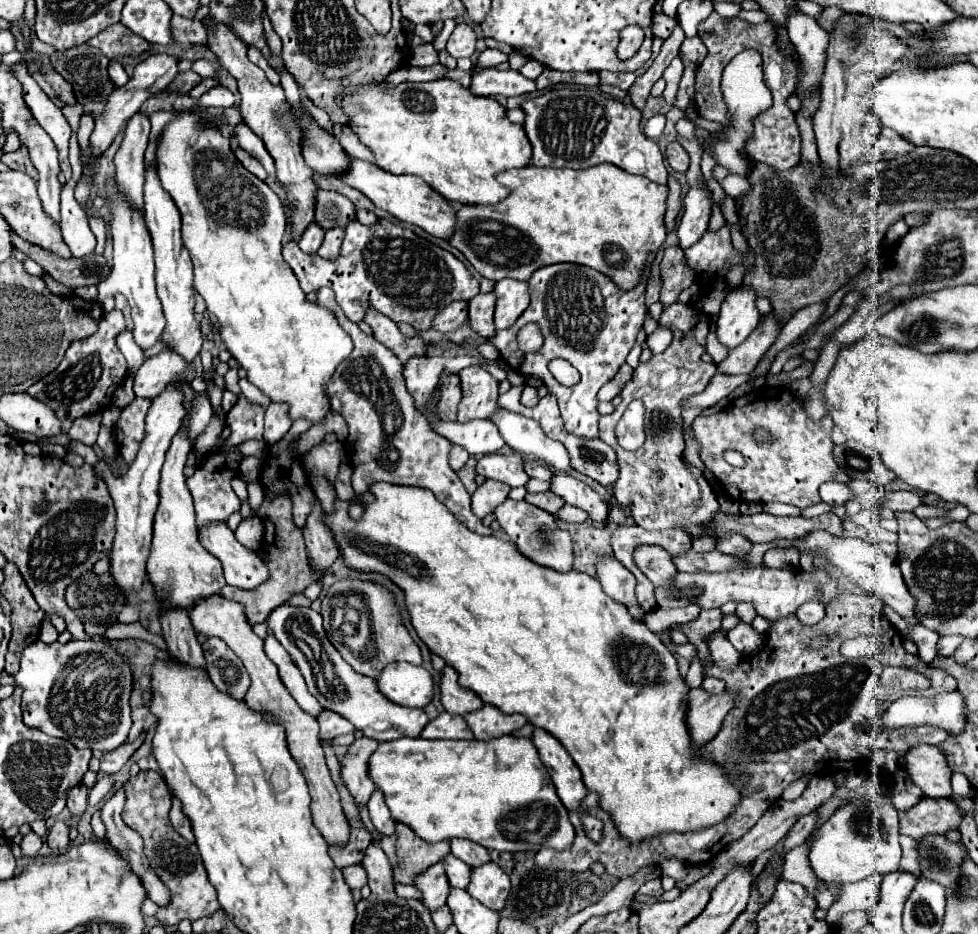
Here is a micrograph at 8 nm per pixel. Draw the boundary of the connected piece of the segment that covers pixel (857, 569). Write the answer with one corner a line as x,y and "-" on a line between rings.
813,531
797,541
797,549
799,551
817,551
817,553
827,555
827,559
835,567
839,567
843,571
843,575
847,575
853,583
857,583
865,591
877,595
885,605
895,609
895,613
899,613
909,625
919,625
917,599
909,593
909,589
901,577
901,571
897,569
897,561
887,557
879,547
875,547
863,539
843,539
843,537
825,533
825,531

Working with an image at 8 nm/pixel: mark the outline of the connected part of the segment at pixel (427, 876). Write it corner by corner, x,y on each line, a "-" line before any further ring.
435,863
425,873
421,873
415,881
415,887
419,887
423,891
421,903
429,911
435,911
435,909
443,907
447,897
449,897
449,889
451,889
449,879
445,877
445,869
443,869
441,863

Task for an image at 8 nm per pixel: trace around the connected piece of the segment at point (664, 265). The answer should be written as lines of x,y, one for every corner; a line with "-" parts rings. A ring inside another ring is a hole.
675,245
667,247
661,261
661,303
673,305
679,299
679,293
697,281
697,273
685,265
685,253

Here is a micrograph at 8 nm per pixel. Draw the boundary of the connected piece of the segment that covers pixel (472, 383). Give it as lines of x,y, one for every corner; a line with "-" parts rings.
481,365
465,367
461,373
463,399
459,403
457,421
465,423
471,419
487,419
497,411
499,381

